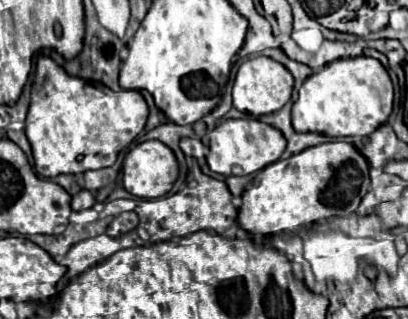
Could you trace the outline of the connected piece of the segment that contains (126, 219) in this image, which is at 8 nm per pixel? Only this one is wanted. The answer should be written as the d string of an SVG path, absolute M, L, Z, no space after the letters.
M133 211L121 213L121 215L117 215L117 217L109 223L107 235L109 235L109 237L121 237L121 235L125 235L125 233L137 229L137 223L139 223L137 213L133 213Z

